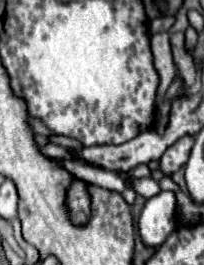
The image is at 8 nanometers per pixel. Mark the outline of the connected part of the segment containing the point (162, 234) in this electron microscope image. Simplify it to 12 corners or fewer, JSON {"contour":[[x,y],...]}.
{"contour":[[169,190],[149,198],[139,234],[161,246],[177,226],[177,198]]}

